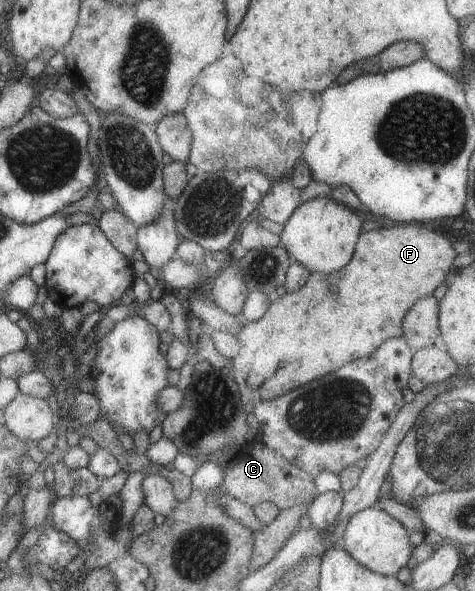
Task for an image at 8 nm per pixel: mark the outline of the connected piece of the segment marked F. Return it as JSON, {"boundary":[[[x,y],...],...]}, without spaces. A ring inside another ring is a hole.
{"boundary":[[[401,223],[390,228],[378,228],[374,231],[362,231],[354,248],[350,261],[337,272],[312,272],[306,284],[300,290],[285,292],[280,298],[272,295],[268,298],[266,312],[258,320],[244,321],[242,328],[236,334],[238,353],[231,361],[230,374],[242,372],[266,372],[266,368],[276,370],[274,384],[268,392],[262,394],[262,401],[274,400],[294,388],[317,380],[322,376],[340,368],[342,364],[358,358],[365,358],[378,348],[378,344],[386,338],[402,337],[402,318],[406,310],[418,298],[433,294],[434,290],[449,281],[452,275],[452,260],[456,252],[452,242],[430,228],[424,228],[418,223]]]}

